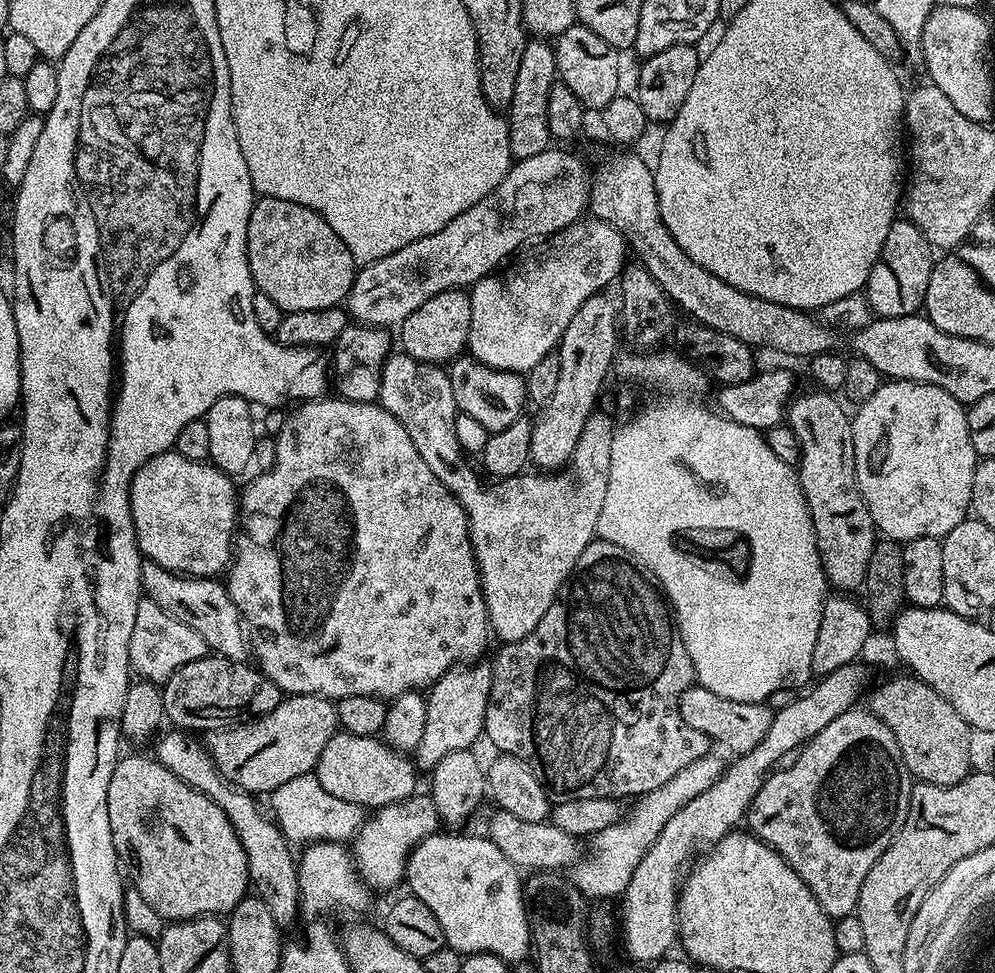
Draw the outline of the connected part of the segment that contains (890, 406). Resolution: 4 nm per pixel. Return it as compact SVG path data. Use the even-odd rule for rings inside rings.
M888 380L852 416L855 474L872 523L885 538L907 543L922 537L941 539L967 519L978 457L970 438L965 405L941 387L913 380Z

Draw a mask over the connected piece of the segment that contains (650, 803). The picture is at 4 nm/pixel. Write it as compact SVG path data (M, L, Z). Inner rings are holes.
M711 755L701 758L698 762L690 762L686 770L678 770L670 782L658 786L658 790L650 790L645 796L639 797L632 808L632 813L625 815L617 824L606 826L595 836L591 837L592 849L588 852L588 857L577 859L570 872L570 879L576 885L578 891L584 893L585 897L592 896L616 896L619 897L630 886L630 878L634 878L634 870L638 870L638 862L650 850L654 838L662 834L662 826L690 802L690 798L698 798L698 794L709 786L714 786L714 782L720 777L722 764L712 760Z

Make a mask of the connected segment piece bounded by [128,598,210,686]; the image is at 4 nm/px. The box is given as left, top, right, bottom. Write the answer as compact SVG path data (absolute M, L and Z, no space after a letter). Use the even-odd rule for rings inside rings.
M140 599L128 647L128 667L139 679L163 686L170 674L174 674L174 670L186 666L186 662L194 662L209 655L209 652L208 643L202 638L202 634L197 634L195 630L190 630L190 626L178 622L178 618L170 618L170 614L166 614L166 610L158 606L158 602Z

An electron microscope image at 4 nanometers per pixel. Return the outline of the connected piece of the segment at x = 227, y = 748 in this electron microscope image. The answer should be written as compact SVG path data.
M288 694L270 714L209 731L204 746L220 775L233 788L270 794L278 786L286 786L290 778L309 775L336 731L336 706L327 696Z

